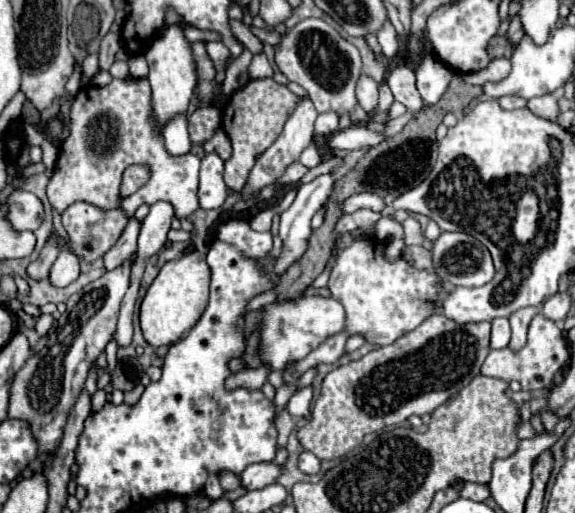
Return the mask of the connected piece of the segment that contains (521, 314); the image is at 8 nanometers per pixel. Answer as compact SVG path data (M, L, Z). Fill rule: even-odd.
M521 308L517 310L515 314L511 314L509 322L511 322L511 330L513 330L513 336L511 336L511 342L509 342L509 350L521 350L527 342L527 328L529 328L529 322L531 318L537 314L539 308Z

